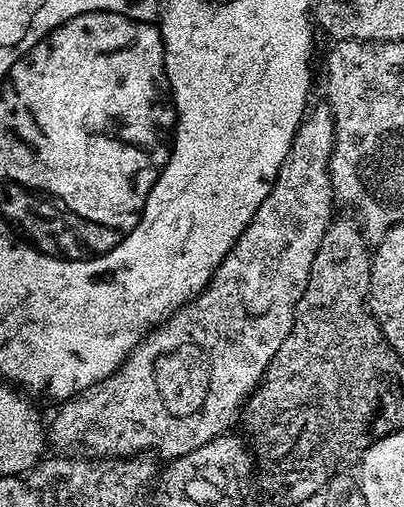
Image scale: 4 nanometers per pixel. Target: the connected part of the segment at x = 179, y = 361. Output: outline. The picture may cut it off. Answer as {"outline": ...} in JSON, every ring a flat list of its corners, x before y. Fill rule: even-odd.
{"outline":[[321,101,317,108,314,106,308,112,306,118,301,120,301,128,295,133,291,149,279,169,279,173,273,178,271,193,259,205,253,220,247,225,247,229,235,241,235,245,227,253,227,257,219,265,219,269,213,275,213,279,205,286,200,295,196,295,191,302,179,308,175,314,166,319,160,327,153,328,148,335,137,342,135,349,125,358,125,362,118,367,115,373,111,373,102,383,84,392,78,393,71,399,64,400,53,419,53,428,47,431,48,442,57,449,88,449,87,453,95,457,129,457,140,453,147,453,153,449,161,451,165,461,179,458,181,455,191,453,192,450,203,446,217,435,224,435,230,430,229,422,234,422,239,408,249,398,251,392,257,388,265,375,267,365,275,353,279,353,279,345,287,341,287,337,293,328,293,310,297,308,299,297,303,297,303,289,307,289,307,281,311,277,311,261,315,261,315,253,319,253,319,245,323,241,323,233,329,227,334,218,335,200,333,198,333,186,329,180,329,158,333,152,333,115,329,112,328,102]]}

